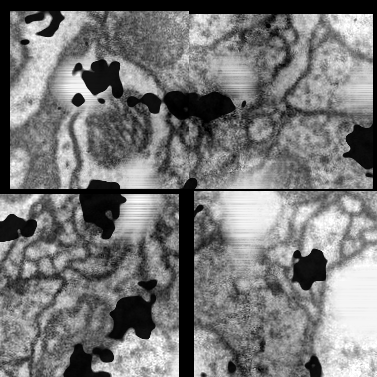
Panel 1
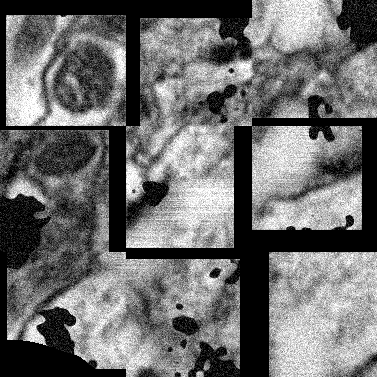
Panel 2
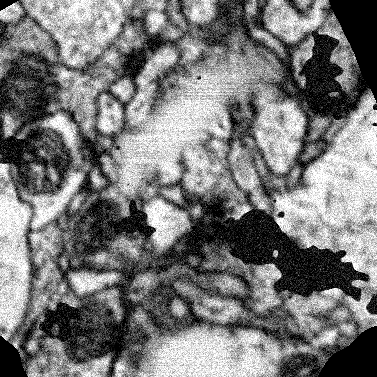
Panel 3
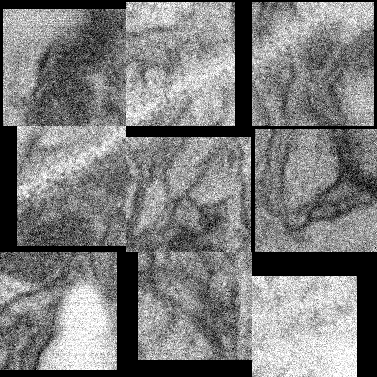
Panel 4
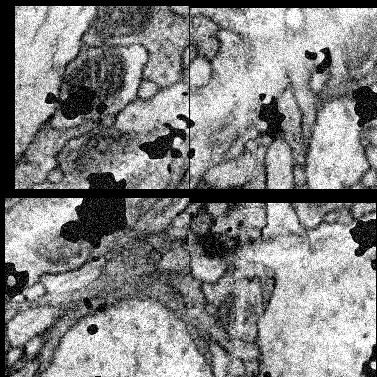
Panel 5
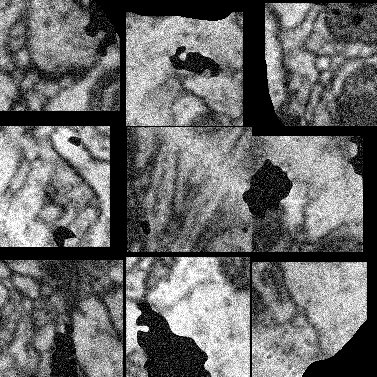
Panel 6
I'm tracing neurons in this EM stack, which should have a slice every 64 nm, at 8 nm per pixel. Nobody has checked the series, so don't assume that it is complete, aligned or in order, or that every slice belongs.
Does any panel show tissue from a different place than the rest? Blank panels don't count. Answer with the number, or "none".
none

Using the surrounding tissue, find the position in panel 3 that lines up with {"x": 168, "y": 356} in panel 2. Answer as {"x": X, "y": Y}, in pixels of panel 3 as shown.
{"x": 291, "y": 333}

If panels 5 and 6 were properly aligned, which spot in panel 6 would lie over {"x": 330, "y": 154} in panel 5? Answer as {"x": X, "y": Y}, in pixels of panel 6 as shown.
{"x": 109, "y": 367}

